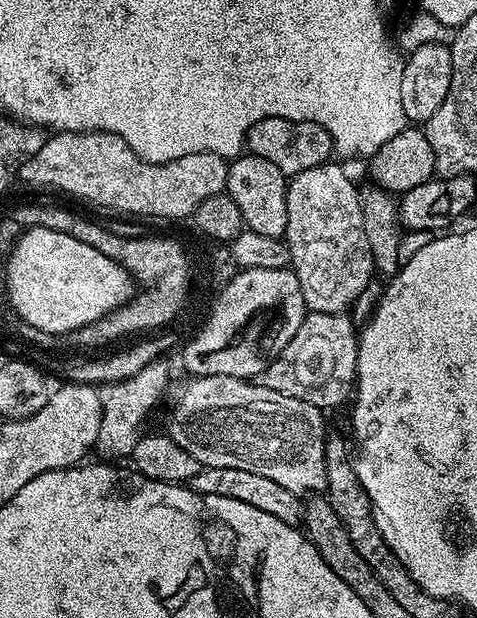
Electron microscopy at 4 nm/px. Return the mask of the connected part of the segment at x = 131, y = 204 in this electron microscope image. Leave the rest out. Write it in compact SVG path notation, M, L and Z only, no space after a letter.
M54 132L35 155L20 162L19 169L22 179L29 185L50 185L61 193L82 197L105 209L118 209L137 217L189 219L203 199L225 192L229 161L214 153L196 153L156 165L144 161L114 133Z

